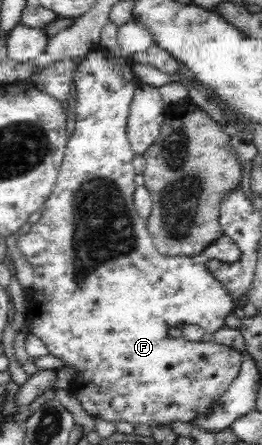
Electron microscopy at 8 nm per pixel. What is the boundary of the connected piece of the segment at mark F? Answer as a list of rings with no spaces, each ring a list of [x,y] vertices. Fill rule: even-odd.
[[[97,47],[84,52],[80,57],[80,62],[74,70],[73,88],[74,96],[77,99],[75,112],[77,119],[74,133],[65,148],[63,161],[59,167],[57,181],[51,190],[47,201],[40,207],[42,216],[35,222],[31,229],[23,235],[17,236],[17,247],[24,254],[26,262],[30,264],[33,272],[32,293],[30,294],[26,331],[36,336],[44,342],[49,354],[60,359],[64,367],[72,367],[76,371],[74,379],[74,393],[80,400],[82,408],[94,419],[104,420],[104,422],[115,424],[118,421],[128,422],[128,424],[149,424],[164,425],[170,427],[173,422],[192,422],[201,415],[205,415],[211,406],[219,401],[219,398],[226,392],[230,383],[234,381],[241,370],[241,363],[244,356],[232,347],[220,345],[216,342],[190,342],[184,338],[170,338],[168,331],[173,326],[196,324],[205,332],[212,332],[214,335],[218,330],[225,327],[225,319],[234,313],[233,300],[228,291],[218,283],[216,278],[210,275],[206,269],[208,260],[220,260],[220,262],[232,263],[240,258],[238,245],[222,235],[210,243],[198,256],[190,257],[167,257],[158,252],[153,243],[153,238],[147,229],[147,222],[142,218],[133,203],[133,194],[137,186],[134,183],[135,171],[132,166],[132,158],[135,153],[127,139],[126,126],[129,114],[129,106],[134,98],[134,94],[139,87],[140,80],[132,71],[132,61],[120,53],[110,53],[107,50]],[[114,396],[124,396],[128,398],[128,407],[123,412],[116,412],[110,407],[110,400]]]

